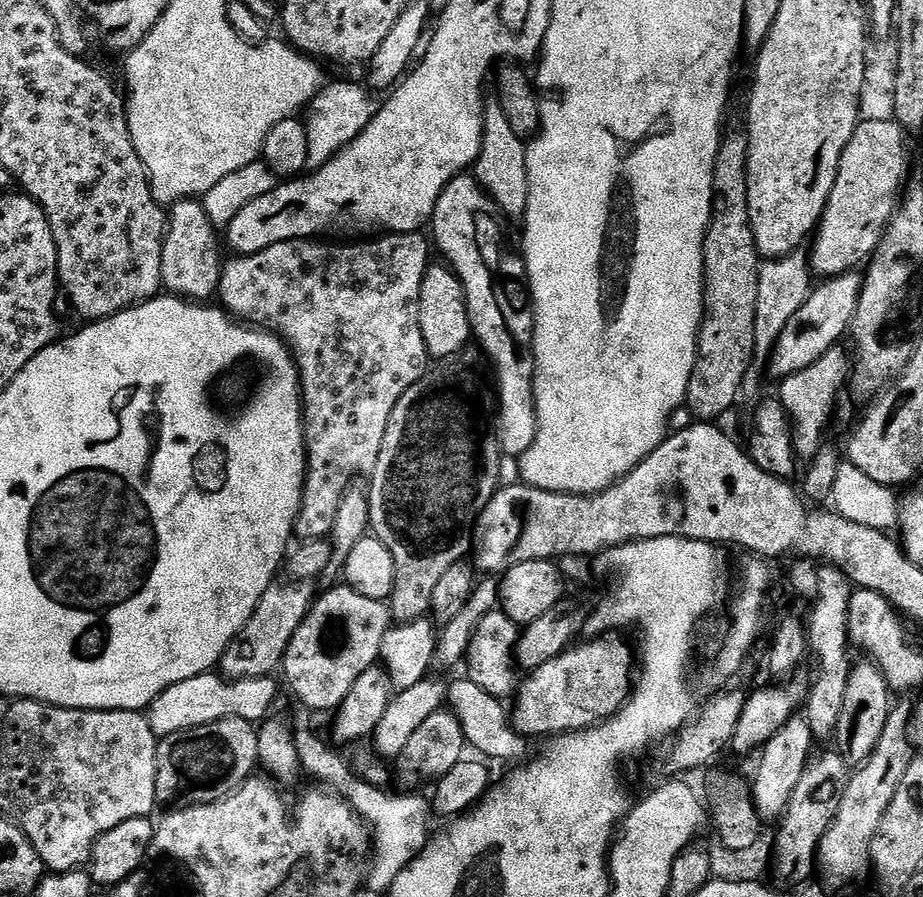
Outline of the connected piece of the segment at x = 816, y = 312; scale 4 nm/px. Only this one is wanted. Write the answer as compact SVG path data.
M859 271L843 272L840 276L829 276L817 283L808 296L808 301L790 318L786 330L782 330L782 338L778 338L776 347L772 349L770 365L776 378L790 374L798 374L798 370L806 370L806 366L818 362L826 350L837 347L840 339L849 335L852 327L854 310L860 297L862 276Z

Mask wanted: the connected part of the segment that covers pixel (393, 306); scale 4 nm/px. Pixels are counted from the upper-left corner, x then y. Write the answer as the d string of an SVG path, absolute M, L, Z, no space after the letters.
M418 231L380 234L363 242L287 240L266 246L258 254L233 255L232 260L223 261L219 303L237 321L280 337L292 353L300 376L306 471L294 532L301 541L331 537L345 492L359 476L367 477L374 470L378 454L382 454L382 438L386 438L386 426L398 398L421 380L429 367L422 326L418 326L422 278L430 267L430 244L424 236Z

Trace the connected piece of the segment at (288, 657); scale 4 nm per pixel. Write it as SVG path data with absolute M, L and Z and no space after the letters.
M347 586L321 591L282 661L282 673L296 700L316 714L339 709L346 694L350 694L350 686L380 660L382 638L389 627L390 608L385 601L366 598Z

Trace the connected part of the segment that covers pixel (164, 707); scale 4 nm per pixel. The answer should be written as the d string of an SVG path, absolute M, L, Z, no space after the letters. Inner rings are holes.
M220 674L186 678L186 682L178 682L178 686L170 686L170 690L162 690L162 694L158 694L158 698L154 698L152 705L146 709L146 715L158 738L185 732L198 726L206 726L210 722L218 722L226 718L260 722L271 713L268 711L276 704L274 681L272 676L230 680Z

